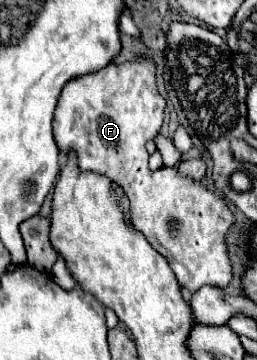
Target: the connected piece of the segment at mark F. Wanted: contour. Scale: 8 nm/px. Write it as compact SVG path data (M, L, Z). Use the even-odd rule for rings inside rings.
M137 58L124 64L110 62L102 70L96 70L86 76L78 76L62 88L58 108L56 108L56 120L54 120L54 136L58 142L58 150L60 152L74 150L78 154L78 166L82 170L100 172L124 190L124 194L130 200L132 224L168 260L182 288L188 288L190 292L196 292L204 284L226 288L232 278L232 268L226 254L226 232L234 222L230 208L212 190L202 188L192 180L184 180L177 169L163 166L158 169L158 172L148 170L150 154L146 152L146 142L154 140L156 134L160 132L164 108L166 108L166 102L158 94L156 68L151 59ZM170 218L176 218L180 222L178 234L170 232L170 226L168 226Z

